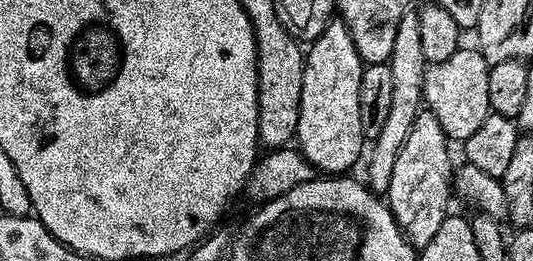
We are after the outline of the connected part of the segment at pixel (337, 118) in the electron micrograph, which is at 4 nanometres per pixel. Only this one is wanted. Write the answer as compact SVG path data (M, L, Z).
M334 17L327 24L318 39L309 44L302 65L302 92L296 146L314 167L315 172L338 177L358 159L362 151L364 136L360 119L360 89L364 64L356 53L356 45L341 18Z

